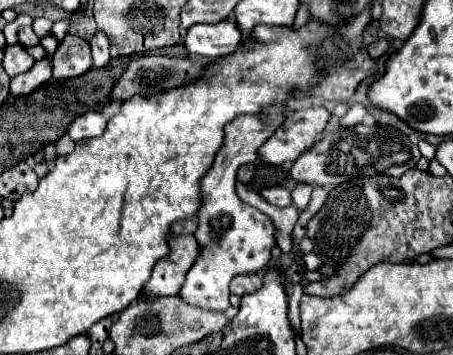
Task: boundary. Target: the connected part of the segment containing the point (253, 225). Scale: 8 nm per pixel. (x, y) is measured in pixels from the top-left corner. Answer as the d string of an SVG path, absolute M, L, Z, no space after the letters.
M268 109L262 117L244 115L244 117L238 117L236 121L232 121L230 125L226 125L224 145L218 151L212 169L202 179L204 205L196 213L198 231L194 233L202 247L202 255L188 271L186 283L182 285L182 289L178 293L186 303L198 305L202 309L224 311L226 303L228 303L228 285L230 285L232 277L240 275L240 273L254 273L268 265L270 249L276 245L274 225L264 213L260 213L258 209L254 209L250 205L244 205L238 199L234 185L236 185L238 167L258 159L260 145L264 145L264 141L268 137L272 137L276 127L284 119L286 119L286 115L280 113L278 109Z

